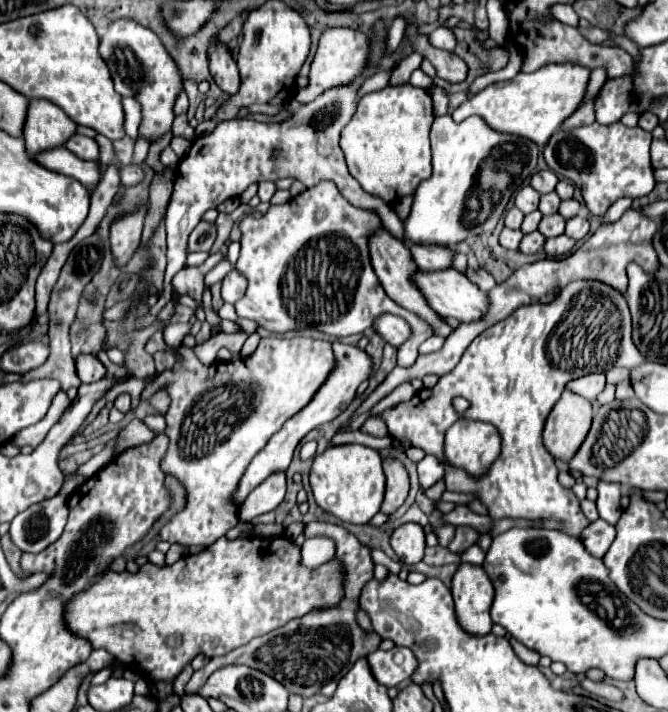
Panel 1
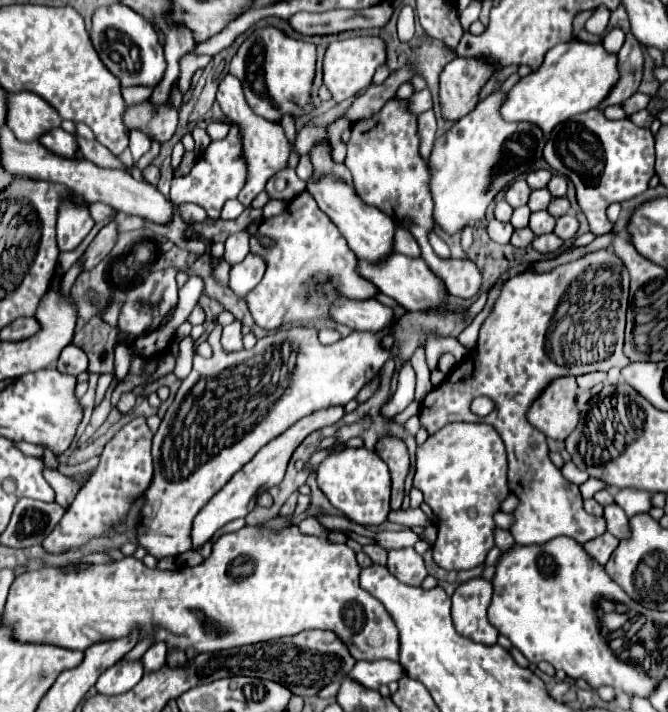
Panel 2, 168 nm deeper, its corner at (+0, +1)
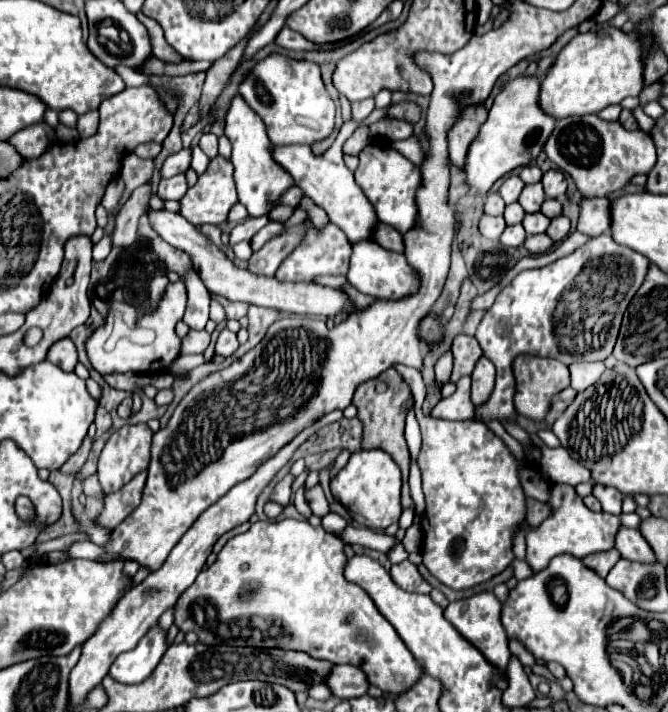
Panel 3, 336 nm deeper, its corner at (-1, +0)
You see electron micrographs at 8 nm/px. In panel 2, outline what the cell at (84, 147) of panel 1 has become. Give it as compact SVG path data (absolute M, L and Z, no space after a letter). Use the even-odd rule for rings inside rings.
M62 128L52 130L52 134L44 134L44 138L40 138L40 144L44 144L48 150L52 150L54 154L64 156L64 158L76 158L76 154L80 150L76 136L64 132Z

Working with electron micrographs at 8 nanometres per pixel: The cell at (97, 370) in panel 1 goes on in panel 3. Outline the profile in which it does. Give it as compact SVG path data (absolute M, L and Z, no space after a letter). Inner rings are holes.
M63 337L57 343L53 343L47 351L47 361L59 365L65 371L73 371L77 365L77 351L73 341L69 337Z

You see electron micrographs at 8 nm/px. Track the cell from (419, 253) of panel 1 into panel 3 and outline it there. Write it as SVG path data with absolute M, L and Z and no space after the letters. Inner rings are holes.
M377 223L377 227L373 229L373 241L379 243L383 249L403 253L403 243L401 243L399 231L393 227L387 227L385 223Z

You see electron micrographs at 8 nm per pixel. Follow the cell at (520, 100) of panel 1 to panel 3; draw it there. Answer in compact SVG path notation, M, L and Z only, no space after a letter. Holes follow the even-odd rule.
M605 27L599 31L579 33L575 35L563 51L557 55L555 65L547 71L543 83L541 83L541 107L549 111L553 117L569 117L569 115L587 115L587 113L599 113L601 109L621 103L625 97L637 97L643 89L643 51L645 43L637 29L631 33L625 33L617 27Z

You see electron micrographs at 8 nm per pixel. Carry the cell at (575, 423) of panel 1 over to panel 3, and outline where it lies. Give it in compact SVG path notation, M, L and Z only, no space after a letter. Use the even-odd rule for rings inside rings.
M517 355L513 361L513 375L515 375L515 397L513 397L513 405L517 409L517 413L535 419L535 421L543 421L553 395L557 395L559 391L563 391L565 387L569 387L569 369L567 365L563 365L557 359L549 359L549 357L535 357L535 355Z

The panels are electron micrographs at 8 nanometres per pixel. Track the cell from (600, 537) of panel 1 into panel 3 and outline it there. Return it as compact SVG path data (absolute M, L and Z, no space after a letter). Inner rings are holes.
M613 549L613 551L603 551L603 553L597 553L597 555L587 555L587 557L583 559L583 563L585 563L585 567L593 569L599 577L605 579L607 573L613 569L613 565L615 565L619 559L621 559L619 551Z

